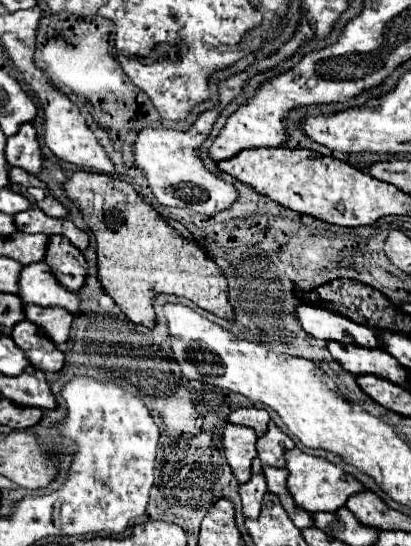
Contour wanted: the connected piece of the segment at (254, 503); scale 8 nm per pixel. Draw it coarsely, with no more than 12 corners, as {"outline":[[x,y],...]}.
{"outline":[[259,457],[253,477],[239,487],[245,517],[259,517],[267,483]]}

